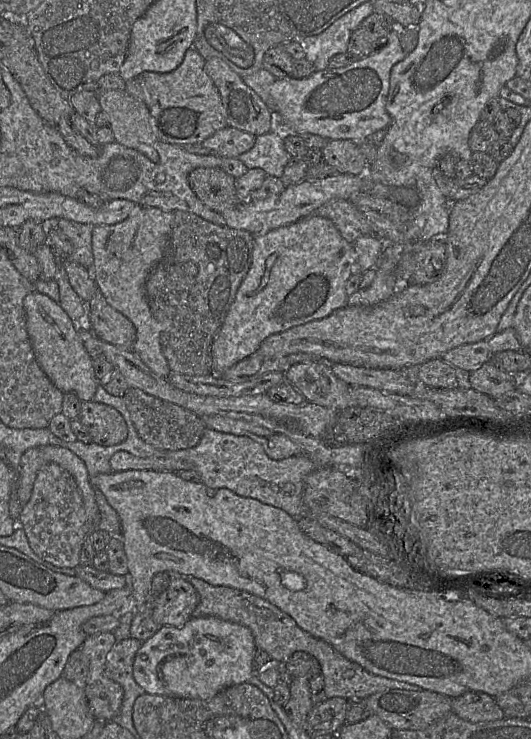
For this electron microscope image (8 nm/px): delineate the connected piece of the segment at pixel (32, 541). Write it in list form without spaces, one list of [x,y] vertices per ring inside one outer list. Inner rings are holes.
[[[56,463],[42,466],[31,497],[16,521],[18,527],[24,529],[31,549],[40,558],[62,568],[75,568],[80,564],[80,551],[88,535],[88,520],[81,492],[67,470]]]

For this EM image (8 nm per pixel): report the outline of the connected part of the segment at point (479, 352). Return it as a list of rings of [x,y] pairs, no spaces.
[[[481,340],[457,346],[444,353],[441,357],[455,369],[468,374],[488,362],[491,359],[491,351],[488,348],[487,340]]]

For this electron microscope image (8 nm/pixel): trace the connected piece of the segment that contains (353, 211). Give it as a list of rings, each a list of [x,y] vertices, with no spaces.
[[[333,199],[314,210],[312,216],[331,220],[349,243],[353,243],[361,236],[372,234],[372,229],[364,216],[348,200]]]

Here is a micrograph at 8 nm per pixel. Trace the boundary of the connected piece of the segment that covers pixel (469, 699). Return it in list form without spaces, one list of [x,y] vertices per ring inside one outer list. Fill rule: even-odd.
[[[466,692],[452,698],[452,712],[471,723],[493,722],[506,716],[495,699],[483,692]]]

